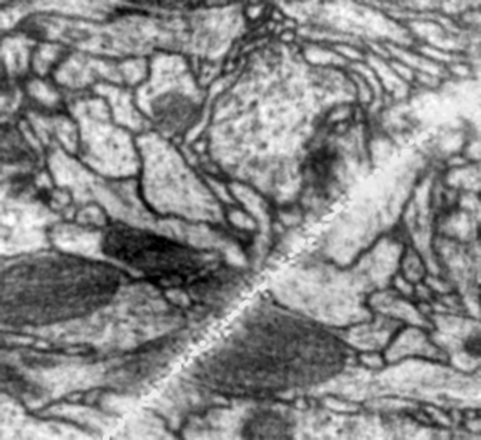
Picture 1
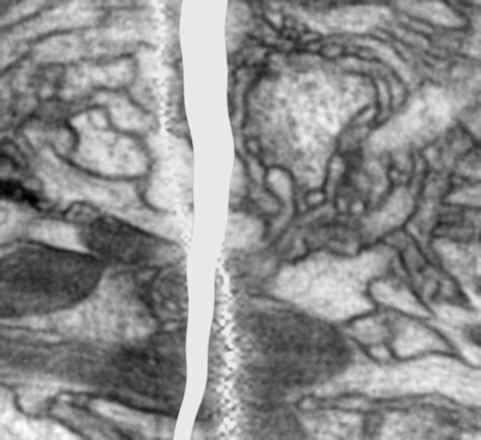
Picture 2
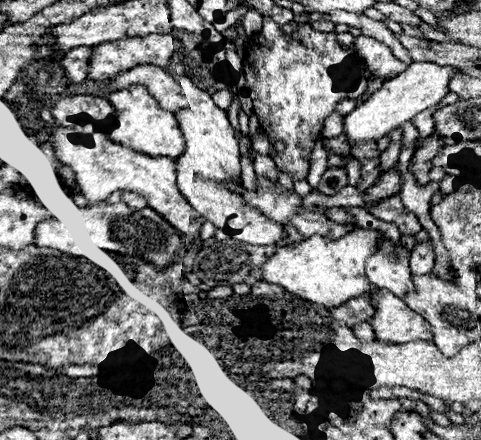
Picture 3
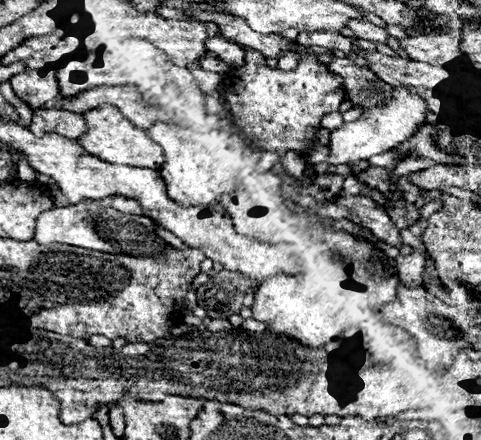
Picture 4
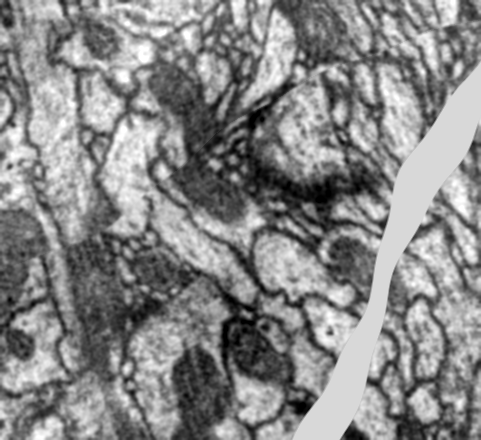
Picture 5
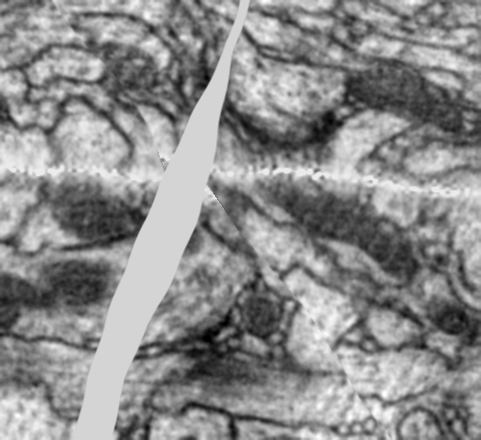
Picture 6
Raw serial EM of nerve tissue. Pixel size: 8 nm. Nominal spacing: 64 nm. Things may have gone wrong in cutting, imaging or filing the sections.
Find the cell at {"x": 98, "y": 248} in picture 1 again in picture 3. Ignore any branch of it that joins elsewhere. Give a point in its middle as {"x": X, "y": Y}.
{"x": 111, "y": 227}

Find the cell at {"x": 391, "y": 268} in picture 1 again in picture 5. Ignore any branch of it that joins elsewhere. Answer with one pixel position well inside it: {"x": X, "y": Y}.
{"x": 124, "y": 178}

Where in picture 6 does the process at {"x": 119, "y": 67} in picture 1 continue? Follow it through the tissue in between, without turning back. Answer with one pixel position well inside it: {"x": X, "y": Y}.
{"x": 59, "y": 63}

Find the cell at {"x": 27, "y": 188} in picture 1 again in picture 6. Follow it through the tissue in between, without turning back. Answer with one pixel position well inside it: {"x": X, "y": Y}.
{"x": 0, "y": 213}

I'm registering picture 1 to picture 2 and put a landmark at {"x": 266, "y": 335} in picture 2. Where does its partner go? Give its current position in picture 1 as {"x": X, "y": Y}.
{"x": 270, "y": 335}

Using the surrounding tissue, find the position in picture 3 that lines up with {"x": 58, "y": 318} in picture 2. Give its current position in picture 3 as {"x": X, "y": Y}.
{"x": 76, "y": 346}

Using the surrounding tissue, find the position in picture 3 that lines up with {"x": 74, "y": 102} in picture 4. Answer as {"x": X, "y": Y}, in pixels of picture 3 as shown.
{"x": 98, "y": 86}

